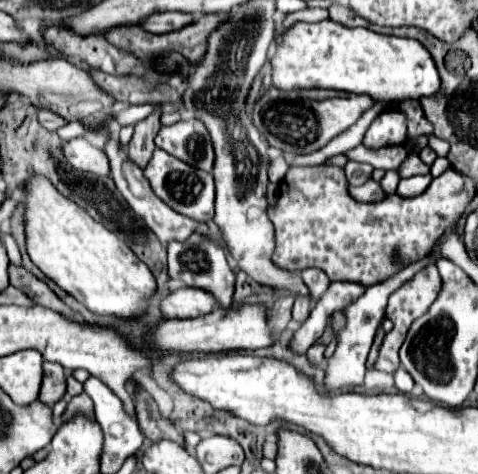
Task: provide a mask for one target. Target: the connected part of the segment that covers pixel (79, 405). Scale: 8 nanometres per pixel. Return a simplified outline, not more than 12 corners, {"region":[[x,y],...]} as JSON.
{"region":[[86,393],[72,397],[62,421],[68,421],[76,411],[94,415],[92,399]]}

